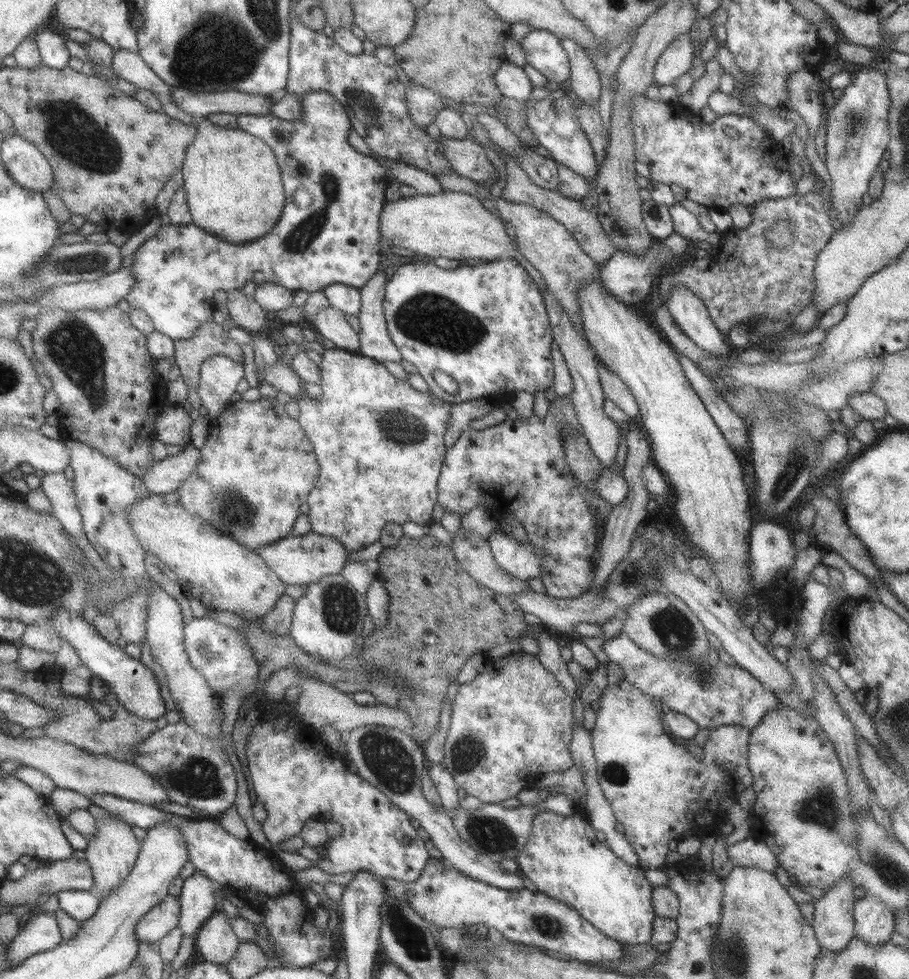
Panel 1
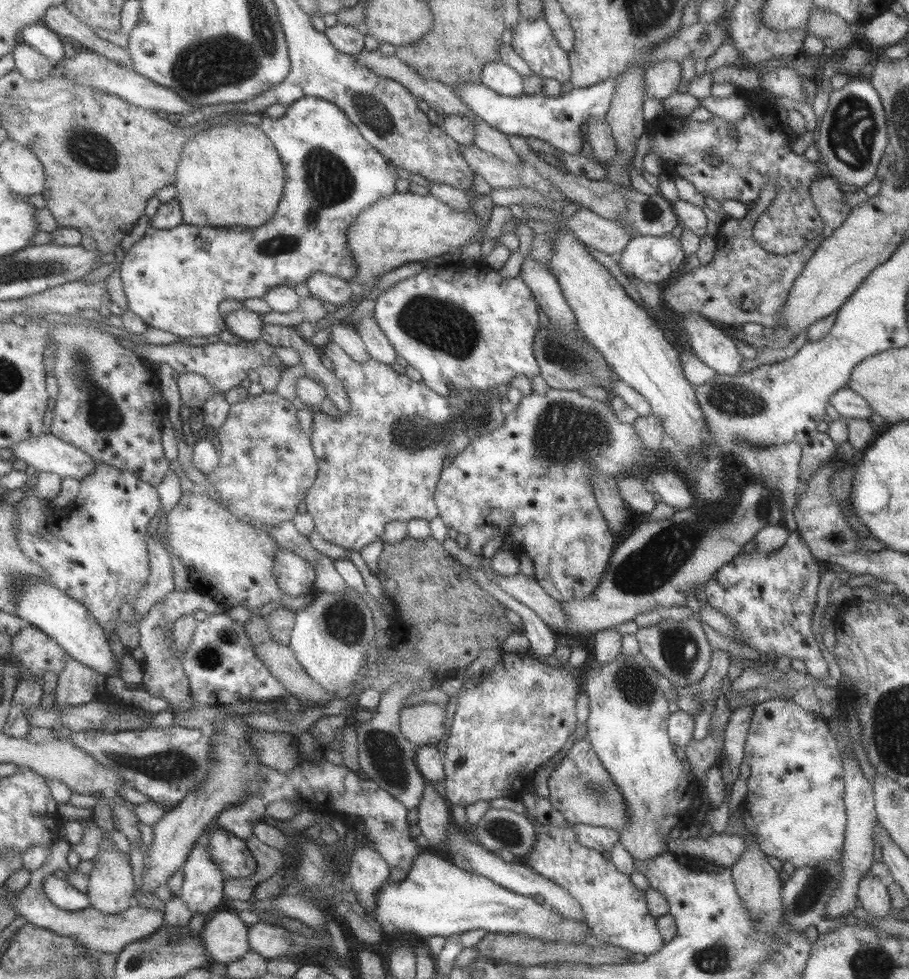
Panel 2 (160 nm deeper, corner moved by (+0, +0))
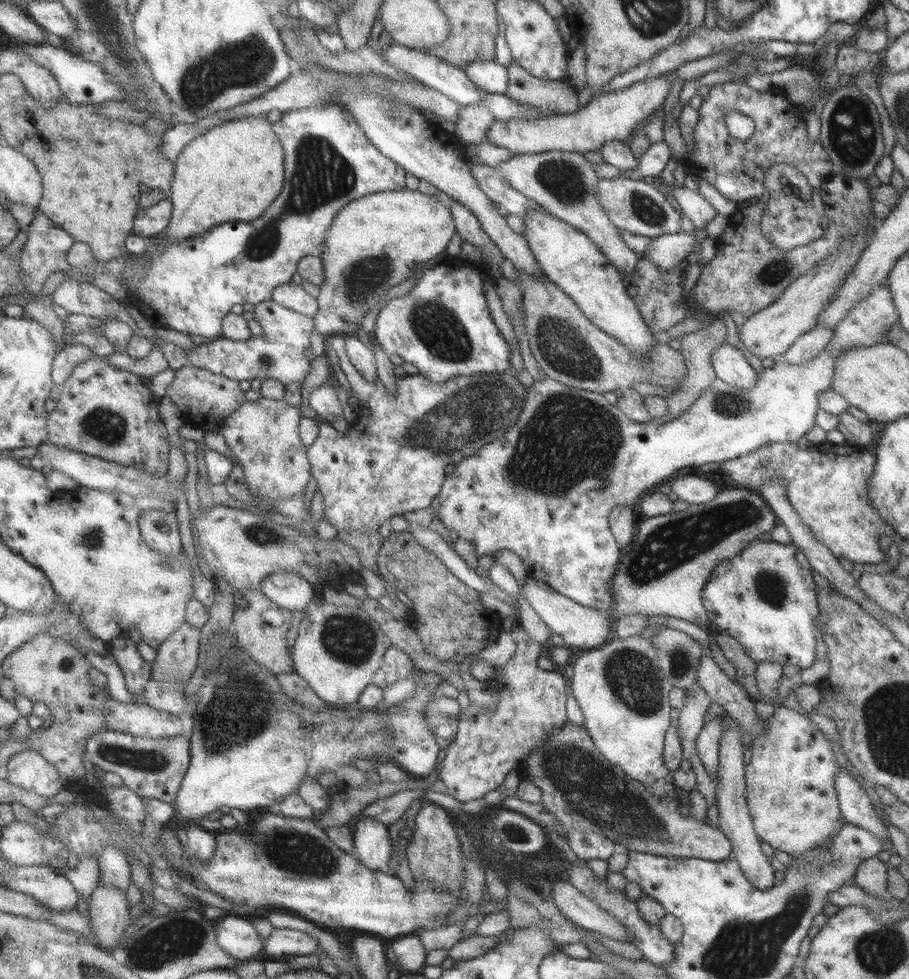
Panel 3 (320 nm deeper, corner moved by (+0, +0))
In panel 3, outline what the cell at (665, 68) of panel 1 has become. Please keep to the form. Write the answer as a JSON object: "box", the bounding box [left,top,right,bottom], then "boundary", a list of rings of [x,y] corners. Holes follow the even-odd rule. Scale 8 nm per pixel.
{"box":[484,75,673,155],"boundary":[[[666,75],[653,76],[638,80],[619,91],[596,93],[591,96],[588,104],[572,113],[541,116],[529,120],[494,120],[484,138],[495,146],[506,148],[513,155],[553,150],[579,154],[595,152],[609,140],[627,141],[636,124],[663,106],[663,100],[672,83],[673,80]]]}

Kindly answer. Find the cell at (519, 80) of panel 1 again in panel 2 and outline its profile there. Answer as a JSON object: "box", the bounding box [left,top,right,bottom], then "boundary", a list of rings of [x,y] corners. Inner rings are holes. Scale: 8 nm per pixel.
{"box":[480,61,522,95],"boundary":[[[501,61],[484,64],[480,82],[502,95],[522,94],[522,76]]]}

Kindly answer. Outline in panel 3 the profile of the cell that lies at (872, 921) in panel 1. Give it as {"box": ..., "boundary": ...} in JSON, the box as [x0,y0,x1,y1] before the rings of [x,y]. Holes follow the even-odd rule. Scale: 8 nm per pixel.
{"box":[853,857,887,900],"boundary":[[[876,857],[860,860],[853,876],[854,883],[881,900],[881,896],[887,895],[886,869],[886,864]]]}

